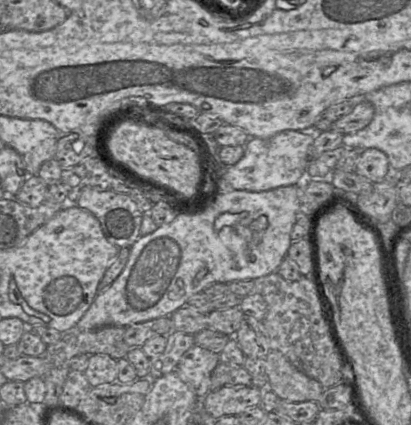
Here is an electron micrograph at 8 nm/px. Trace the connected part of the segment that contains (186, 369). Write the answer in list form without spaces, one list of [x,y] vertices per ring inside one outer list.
[[[195,344],[182,355],[175,372],[202,399],[210,392],[211,375],[219,363],[219,354]]]

